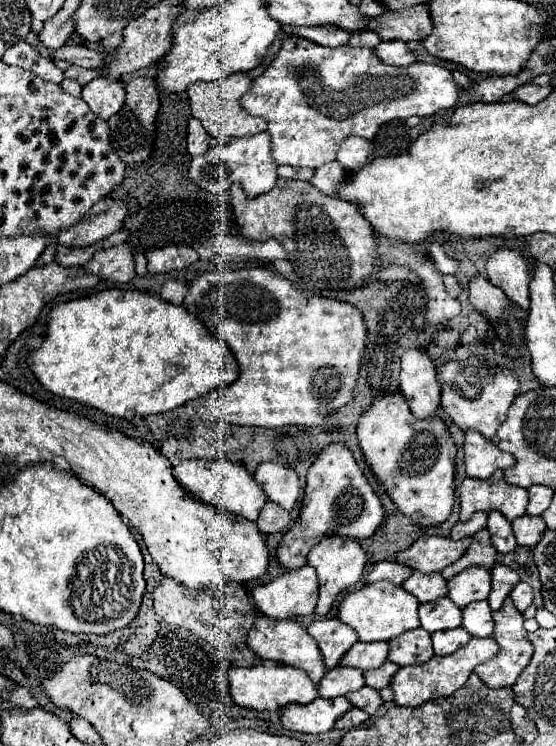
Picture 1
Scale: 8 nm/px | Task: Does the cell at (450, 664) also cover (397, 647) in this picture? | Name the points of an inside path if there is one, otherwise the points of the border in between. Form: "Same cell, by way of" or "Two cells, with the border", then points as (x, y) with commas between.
Two cells, with the border (400, 666), (421, 665), (421, 663), (426, 663), (427, 661), (430, 661), (434, 657), (434, 655)

